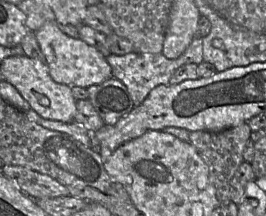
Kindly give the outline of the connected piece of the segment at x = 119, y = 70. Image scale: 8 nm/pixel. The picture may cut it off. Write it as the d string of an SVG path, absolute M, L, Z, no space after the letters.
M195 37L183 54L176 59L166 58L162 53L132 52L122 56L110 54L106 56L106 60L111 66L112 76L127 87L134 106L138 106L156 86L170 84L170 78L177 68L186 63L198 65L204 61L203 39Z

